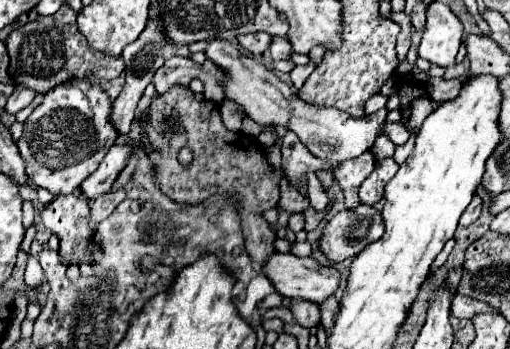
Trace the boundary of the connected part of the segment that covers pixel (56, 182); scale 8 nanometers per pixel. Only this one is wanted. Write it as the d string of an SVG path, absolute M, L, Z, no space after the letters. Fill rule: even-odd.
M60 84L54 90L48 90L44 94L44 102L24 122L24 134L16 142L20 156L26 162L26 174L30 176L34 186L42 186L42 188L50 190L52 194L74 192L84 182L84 178L98 168L98 164L106 156L108 148L118 138L114 126L108 122L108 114L110 114L110 100L108 100L108 94L102 92L102 88L98 84L92 84L92 98L86 96L78 86Z

